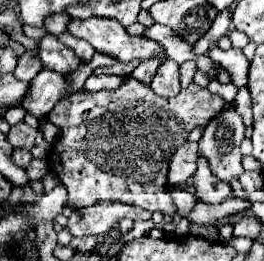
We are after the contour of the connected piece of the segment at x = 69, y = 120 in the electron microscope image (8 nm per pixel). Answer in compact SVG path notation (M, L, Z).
M127 78L115 90L81 90L59 100L47 114L59 128L49 164L69 192L67 204L81 210L99 200L109 200L175 216L177 206L167 190L167 170L175 150L187 142L193 128L205 128L231 106L197 84L181 88L173 98L163 98L133 78Z

